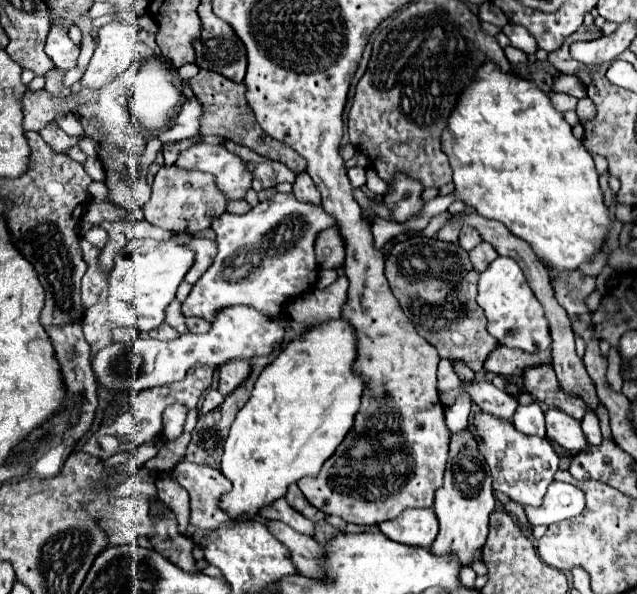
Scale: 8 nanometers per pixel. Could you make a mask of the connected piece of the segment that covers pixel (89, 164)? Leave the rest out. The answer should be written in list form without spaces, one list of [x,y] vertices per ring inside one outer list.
[[[87,158],[87,160],[83,162],[83,168],[85,168],[85,172],[87,172],[93,180],[105,180],[105,168],[103,168],[103,164],[101,164],[97,158]]]

